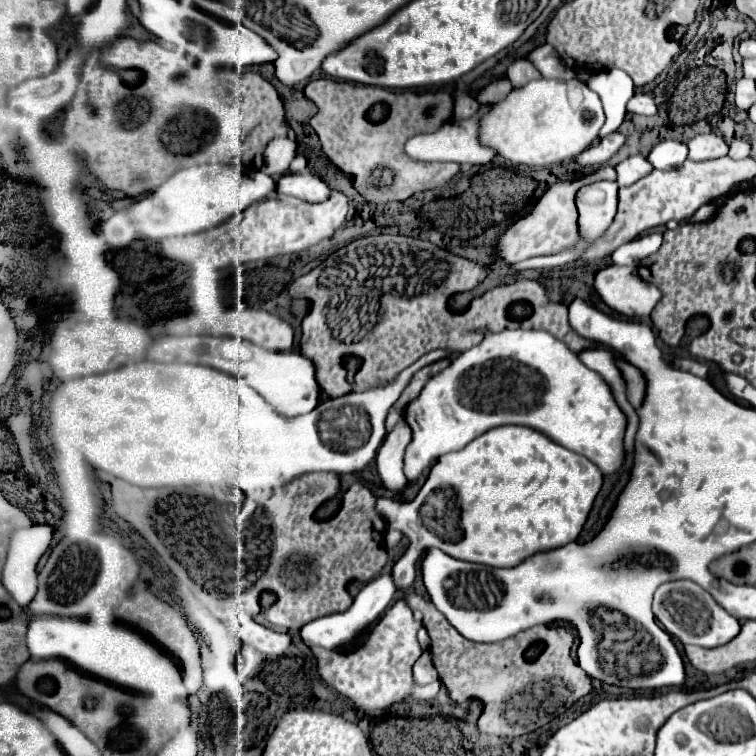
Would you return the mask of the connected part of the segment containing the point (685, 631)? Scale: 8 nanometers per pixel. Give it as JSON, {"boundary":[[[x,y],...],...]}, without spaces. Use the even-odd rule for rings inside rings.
{"boundary":[[[692,580],[662,584],[654,594],[654,616],[670,636],[678,638],[682,644],[696,644],[702,648],[722,646],[740,632],[740,622],[718,606],[718,602]]]}

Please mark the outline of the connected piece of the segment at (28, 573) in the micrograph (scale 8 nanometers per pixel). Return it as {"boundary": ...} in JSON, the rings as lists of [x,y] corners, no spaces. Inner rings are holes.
{"boundary":[[[48,524],[18,528],[10,536],[8,558],[2,570],[2,584],[20,606],[28,606],[36,594],[36,564],[48,550],[50,540],[52,526]]]}

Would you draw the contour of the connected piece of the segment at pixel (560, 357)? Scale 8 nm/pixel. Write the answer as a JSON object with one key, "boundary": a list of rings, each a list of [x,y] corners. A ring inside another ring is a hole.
{"boundary":[[[504,330],[498,334],[488,334],[478,346],[458,354],[444,370],[430,376],[418,398],[406,406],[404,418],[412,430],[412,440],[406,446],[404,456],[404,474],[410,482],[430,468],[442,454],[462,450],[486,430],[506,424],[520,424],[546,434],[564,448],[592,460],[602,474],[616,472],[624,462],[622,440],[626,416],[616,406],[608,384],[600,374],[586,368],[564,342],[544,330]]]}

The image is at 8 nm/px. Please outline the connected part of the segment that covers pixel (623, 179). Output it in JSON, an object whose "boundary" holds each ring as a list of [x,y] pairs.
{"boundary":[[[636,154],[636,156],[628,156],[626,160],[622,160],[616,166],[616,172],[618,172],[618,178],[616,178],[618,186],[630,186],[636,180],[644,178],[648,172],[652,172],[652,164],[642,154]]]}

